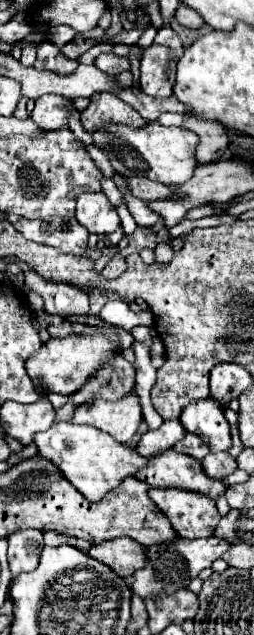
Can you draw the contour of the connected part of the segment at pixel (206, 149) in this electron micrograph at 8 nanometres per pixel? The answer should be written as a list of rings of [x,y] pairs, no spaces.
[[[163,113],[158,121],[164,126],[179,126],[196,132],[200,136],[196,160],[200,164],[210,164],[216,162],[224,156],[228,148],[228,136],[226,128],[214,120],[202,120],[202,118],[184,118],[179,113]]]

